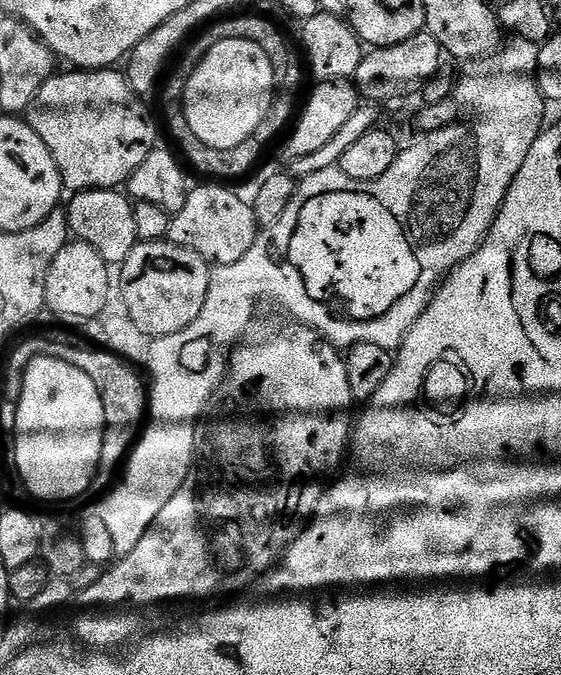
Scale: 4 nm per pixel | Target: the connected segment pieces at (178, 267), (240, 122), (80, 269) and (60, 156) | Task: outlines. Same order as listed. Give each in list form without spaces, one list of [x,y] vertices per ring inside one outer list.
[[[167,239],[146,240],[138,242],[134,250],[130,250],[130,258],[119,265],[120,272],[120,296],[124,299],[123,311],[150,337],[170,336],[178,330],[186,330],[190,322],[198,318],[198,313],[202,311],[202,302],[206,302],[206,290],[208,289],[208,277],[210,275],[210,265],[203,260],[194,250],[183,248],[177,244],[169,242]]]
[[[220,40],[204,55],[188,80],[184,95],[184,117],[206,146],[230,150],[242,146],[268,117],[276,95],[276,75],[266,50],[249,40]]]
[[[73,239],[65,248],[58,250],[58,258],[54,258],[50,274],[46,274],[44,302],[47,311],[57,312],[60,316],[77,316],[81,322],[92,320],[109,307],[108,272],[110,266],[94,246],[86,246],[86,242]]]
[[[64,70],[59,74],[54,74],[40,87],[38,94],[32,100],[32,107],[26,113],[26,119],[30,127],[34,130],[34,134],[38,134],[38,138],[42,138],[42,142],[46,142],[46,150],[50,150],[50,154],[54,154],[54,162],[60,171],[60,177],[64,183],[65,189],[69,193],[88,192],[91,188],[110,188],[119,189],[121,186],[127,185],[128,179],[134,174],[134,170],[138,170],[138,166],[142,166],[142,162],[146,162],[146,158],[152,153],[152,149],[157,147],[156,128],[152,125],[152,120],[148,117],[148,112],[144,109],[145,101],[137,96],[136,91],[128,84],[128,77],[120,70]]]

